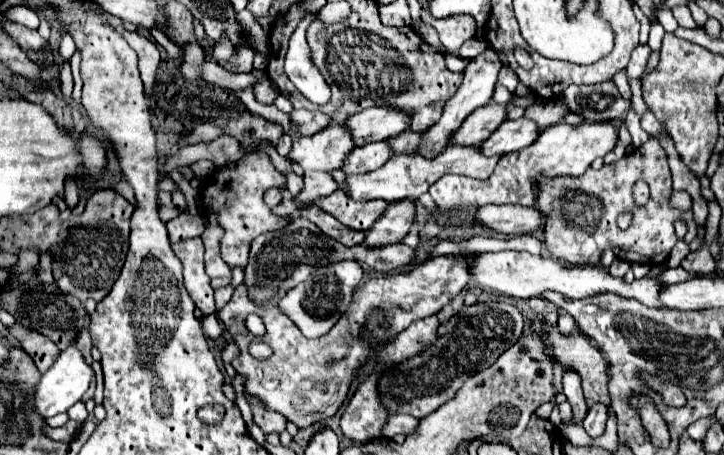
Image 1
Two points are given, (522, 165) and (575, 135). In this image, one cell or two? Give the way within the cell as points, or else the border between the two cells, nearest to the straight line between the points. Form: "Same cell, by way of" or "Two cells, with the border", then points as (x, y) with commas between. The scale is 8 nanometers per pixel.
Same cell, by way of (529, 169)

